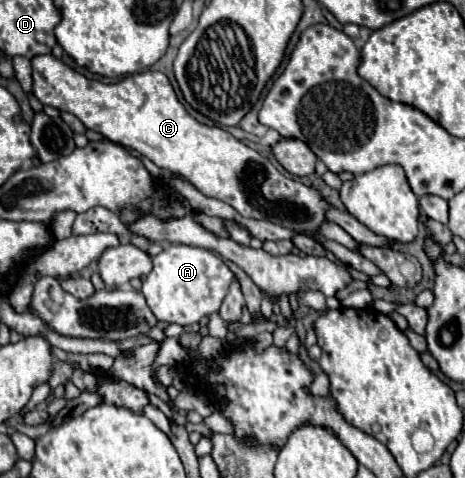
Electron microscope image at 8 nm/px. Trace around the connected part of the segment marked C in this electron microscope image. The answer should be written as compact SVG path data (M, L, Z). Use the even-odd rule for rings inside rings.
M52 54L34 56L30 60L32 64L32 92L44 106L54 106L60 112L74 114L88 130L104 134L108 140L118 142L122 146L130 146L144 154L148 160L152 160L156 166L166 168L174 174L180 174L188 178L204 196L218 198L230 206L234 206L242 216L256 218L256 220L270 220L282 228L290 228L296 232L314 232L318 224L324 222L324 212L330 208L330 204L312 188L294 182L280 174L276 166L256 150L248 148L240 140L236 140L230 132L218 128L218 126L206 126L200 124L194 116L190 116L184 108L184 104L178 100L170 80L162 72L142 72L142 74L130 74L122 78L116 84L104 84L98 80L90 80L84 74L78 74Z

